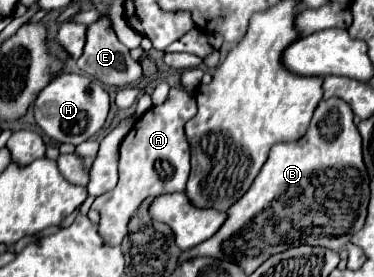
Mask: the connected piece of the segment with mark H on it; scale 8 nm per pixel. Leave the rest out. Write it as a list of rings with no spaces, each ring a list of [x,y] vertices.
[[[61,73],[39,93],[39,97],[33,103],[33,113],[37,125],[51,139],[59,143],[79,145],[91,139],[103,127],[109,113],[109,95],[97,81],[91,81],[85,75]]]

